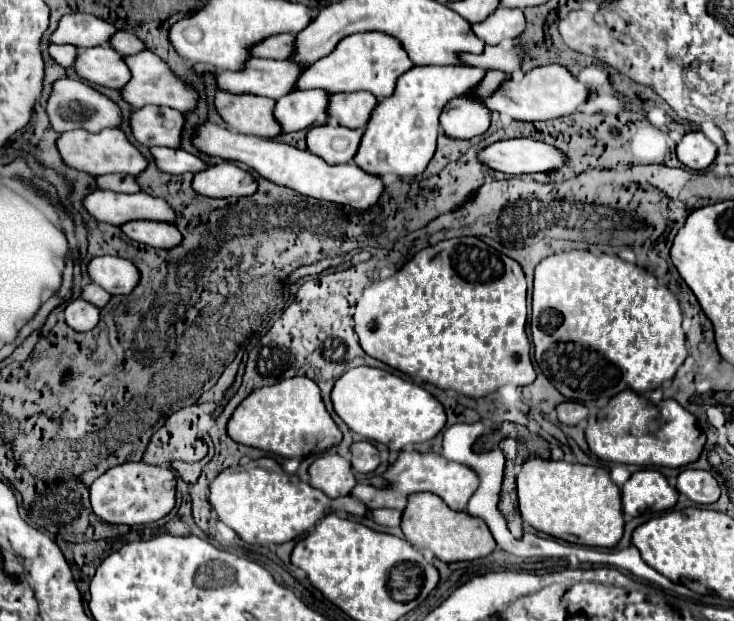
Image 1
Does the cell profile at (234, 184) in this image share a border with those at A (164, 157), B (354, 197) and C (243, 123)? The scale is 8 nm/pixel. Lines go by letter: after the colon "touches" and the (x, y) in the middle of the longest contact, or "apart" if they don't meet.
A: touches (201, 169)
B: touches (238, 164)
C: apart

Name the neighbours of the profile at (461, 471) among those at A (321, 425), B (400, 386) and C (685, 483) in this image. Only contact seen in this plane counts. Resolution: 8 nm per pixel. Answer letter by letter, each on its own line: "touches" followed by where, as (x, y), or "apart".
A: apart
B: touches (403, 449)
C: apart

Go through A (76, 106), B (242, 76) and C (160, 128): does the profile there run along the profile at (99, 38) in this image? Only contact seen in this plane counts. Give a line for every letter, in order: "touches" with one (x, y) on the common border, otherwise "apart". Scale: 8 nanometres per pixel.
A: apart
B: apart
C: apart

